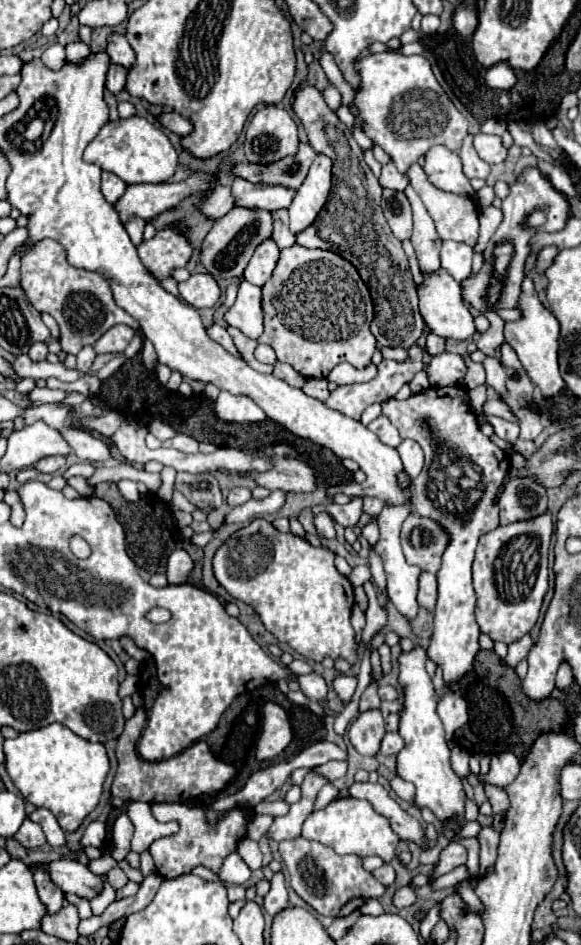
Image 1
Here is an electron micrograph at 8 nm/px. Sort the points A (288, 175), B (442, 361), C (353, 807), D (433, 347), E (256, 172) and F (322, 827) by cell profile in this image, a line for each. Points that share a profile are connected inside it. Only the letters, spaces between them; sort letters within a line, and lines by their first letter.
A E
B
C F
D

